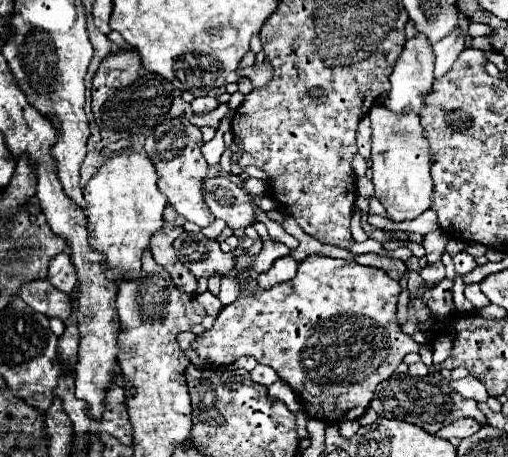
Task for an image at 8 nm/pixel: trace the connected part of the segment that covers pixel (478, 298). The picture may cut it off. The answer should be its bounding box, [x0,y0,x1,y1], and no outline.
[465,283,491,309]

